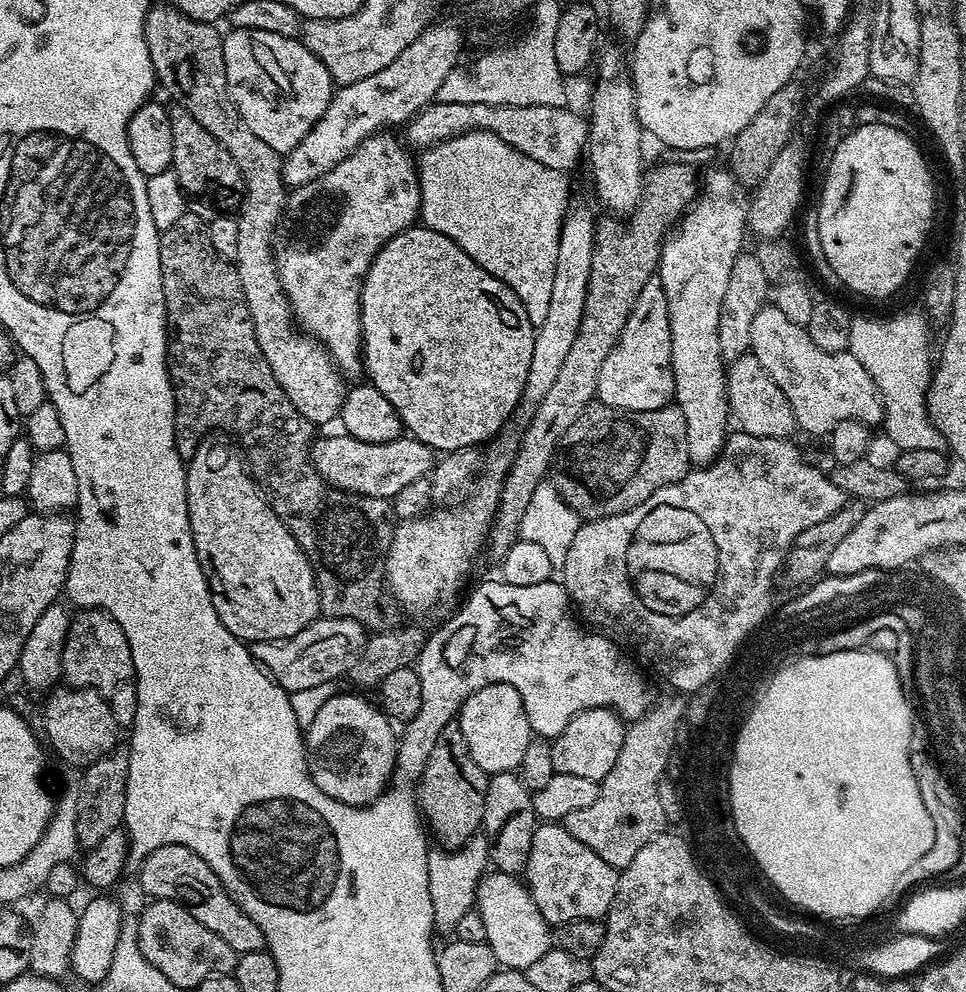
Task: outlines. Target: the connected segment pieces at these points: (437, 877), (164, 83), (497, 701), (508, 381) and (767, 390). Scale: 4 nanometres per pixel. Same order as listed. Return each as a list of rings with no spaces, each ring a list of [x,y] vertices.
[[[483,835],[471,836],[465,844],[455,850],[436,846],[428,854],[428,885],[430,898],[434,902],[433,931],[437,934],[453,935],[458,922],[468,911],[464,904],[474,904],[474,893],[489,867],[489,841]]]
[[[153,6],[144,23],[144,37],[159,87],[165,88],[180,103],[177,105],[196,119],[198,126],[210,130],[240,167],[245,192],[244,205],[236,216],[238,258],[234,263],[238,278],[242,278],[252,325],[256,327],[256,341],[266,362],[270,362],[270,370],[274,370],[274,378],[278,378],[278,384],[286,392],[286,398],[294,402],[294,410],[314,426],[328,424],[344,409],[346,380],[320,341],[305,334],[294,323],[292,308],[284,297],[274,255],[274,233],[286,207],[282,156],[270,150],[270,146],[246,126],[236,109],[227,88],[222,32],[216,27],[215,23],[195,20],[175,6]]]
[[[487,684],[482,695],[469,696],[458,713],[458,735],[464,741],[469,758],[481,773],[515,773],[534,739],[522,694],[509,684]]]
[[[413,226],[398,233],[394,238],[390,238],[390,242],[386,242],[386,246],[374,258],[374,262],[370,266],[370,270],[364,276],[364,285],[360,291],[360,335],[362,337],[362,355],[364,358],[364,372],[370,383],[375,386],[379,392],[386,394],[386,398],[390,402],[390,406],[394,406],[394,410],[400,415],[405,429],[410,433],[411,439],[422,442],[427,448],[432,449],[436,454],[447,454],[457,452],[463,448],[476,448],[480,446],[483,440],[488,440],[508,419],[512,416],[512,411],[516,408],[516,403],[520,400],[520,395],[525,395],[528,387],[528,375],[530,374],[530,358],[534,354],[534,342],[536,341],[536,328],[530,322],[530,318],[526,314],[526,306],[522,306],[522,302],[518,298],[518,294],[514,294],[514,290],[510,286],[506,286],[498,278],[494,278],[494,274],[490,274],[486,270],[482,270],[482,266],[478,266],[478,262],[474,262],[474,258],[470,258],[470,254],[466,254],[466,250],[462,250],[454,242],[450,242],[450,238],[446,238],[446,234],[438,234],[434,230],[423,226]]]
[[[740,354],[735,357],[733,364],[726,368],[726,383],[728,385],[728,407],[743,431],[761,436],[762,438],[778,438],[779,440],[791,437],[792,431],[797,431],[798,425],[794,418],[794,410],[790,410],[790,402],[782,390],[762,370],[758,358],[751,354]]]

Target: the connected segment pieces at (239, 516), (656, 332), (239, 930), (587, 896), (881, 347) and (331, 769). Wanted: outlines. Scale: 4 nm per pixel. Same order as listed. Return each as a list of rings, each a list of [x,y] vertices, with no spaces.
[[[202,442],[186,471],[194,550],[226,630],[240,640],[255,642],[285,640],[310,626],[322,612],[312,563],[260,493],[241,453],[220,442]]]
[[[654,275],[642,286],[642,294],[638,294],[638,302],[634,302],[634,310],[630,310],[618,342],[605,354],[600,371],[598,400],[604,408],[641,412],[669,407],[675,395],[666,290],[659,275]]]
[[[167,844],[158,850],[154,850],[149,856],[139,861],[140,888],[152,900],[169,900],[182,907],[206,930],[214,930],[226,946],[230,946],[239,954],[242,952],[263,952],[266,948],[266,941],[262,930],[246,915],[237,904],[232,901],[232,896],[222,886],[218,874],[181,844]]]
[[[548,822],[535,825],[526,867],[526,887],[545,922],[559,926],[571,920],[598,920],[607,916],[610,902],[614,902],[614,894],[618,890],[620,872],[602,862],[590,846],[570,835],[565,835],[556,852],[552,852],[552,828]]]
[[[923,315],[920,316],[892,316],[889,320],[871,320],[868,316],[851,317],[849,346],[847,351],[851,352],[862,366],[866,366],[866,374],[876,387],[876,393],[880,395],[882,405],[882,425],[888,431],[888,436],[897,444],[900,450],[932,450],[944,452],[946,445],[944,436],[938,429],[932,426],[928,419],[928,385],[932,382],[934,371],[934,348],[928,345],[929,321]]]
[[[337,694],[327,700],[314,722],[306,729],[306,744],[310,749],[308,771],[312,774],[312,780],[318,790],[330,794],[330,798],[343,804],[371,805],[372,801],[385,791],[393,775],[394,765],[398,760],[398,736],[397,733],[392,733],[393,721],[377,705],[376,708],[360,696]]]

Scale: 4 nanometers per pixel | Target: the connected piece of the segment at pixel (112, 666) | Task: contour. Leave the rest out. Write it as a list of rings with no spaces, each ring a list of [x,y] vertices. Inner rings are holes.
[[[89,611],[81,620],[73,619],[68,630],[68,640],[60,659],[62,676],[71,687],[93,688],[101,694],[111,693],[112,689],[133,679],[130,642],[118,622],[108,612]]]

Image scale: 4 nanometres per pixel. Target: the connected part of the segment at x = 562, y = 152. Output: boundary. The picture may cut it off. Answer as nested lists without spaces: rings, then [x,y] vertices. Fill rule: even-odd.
[[[433,102],[427,108],[423,108],[421,112],[417,112],[408,121],[406,140],[413,149],[427,150],[433,148],[435,144],[441,144],[450,138],[458,138],[467,132],[489,132],[502,138],[502,142],[513,144],[519,152],[534,158],[534,162],[542,162],[543,165],[550,166],[551,169],[570,172],[570,169],[583,159],[584,149],[588,143],[589,123],[585,117],[583,119],[578,113],[570,109],[571,107],[568,106],[514,106],[511,108],[506,105],[486,105],[482,102],[474,102],[470,105],[461,102],[453,102],[449,105]]]

